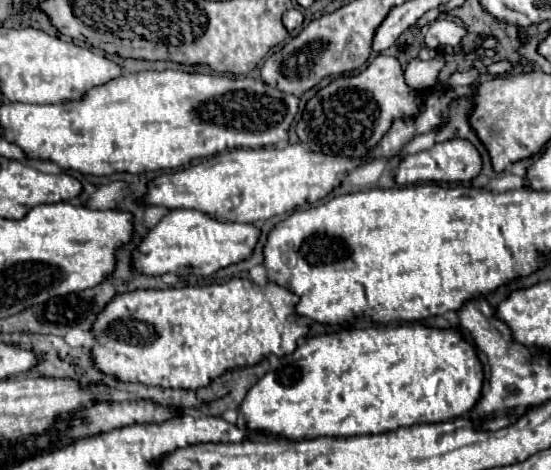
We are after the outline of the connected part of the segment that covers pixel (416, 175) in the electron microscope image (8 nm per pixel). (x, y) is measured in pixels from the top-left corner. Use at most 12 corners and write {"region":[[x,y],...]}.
{"region":[[463,138],[405,156],[399,186],[469,182],[483,158]]}

